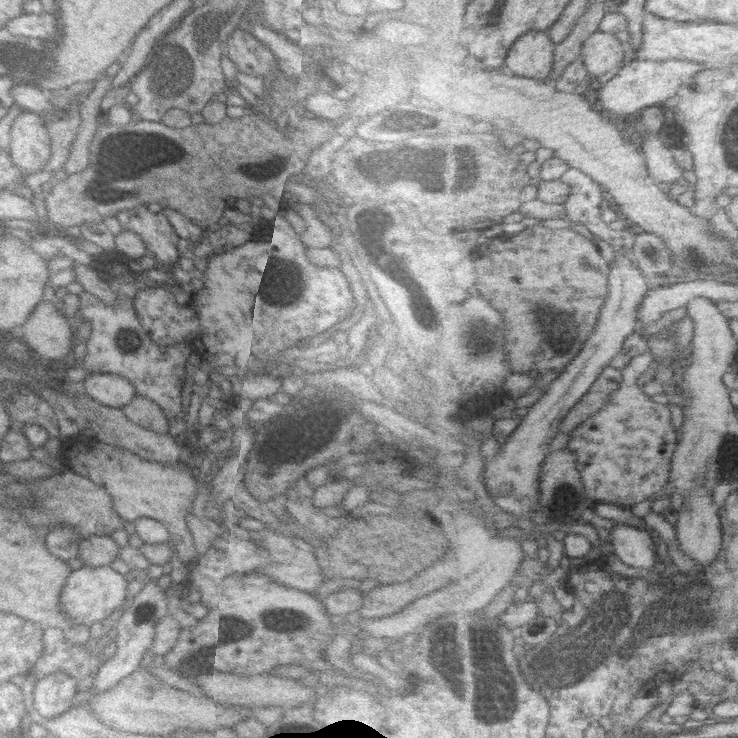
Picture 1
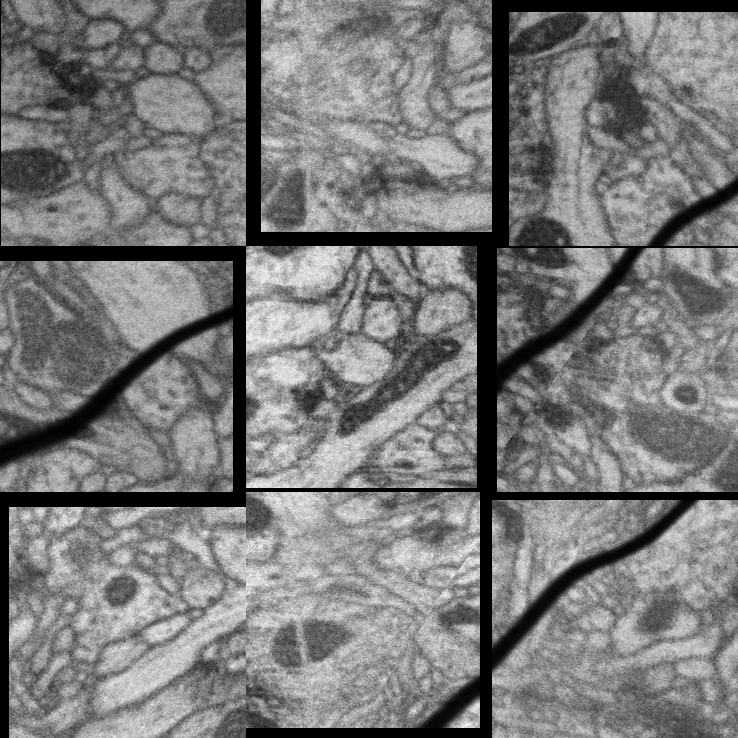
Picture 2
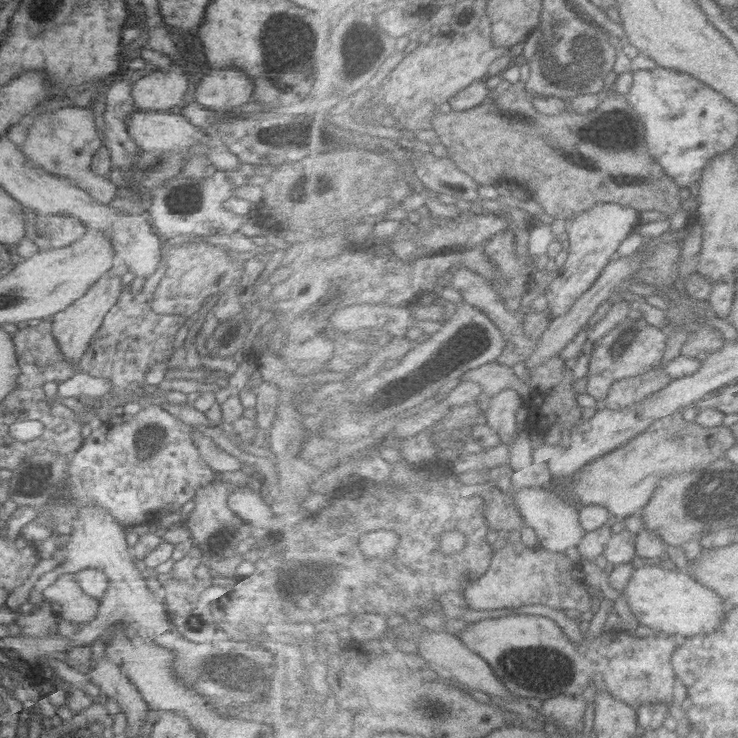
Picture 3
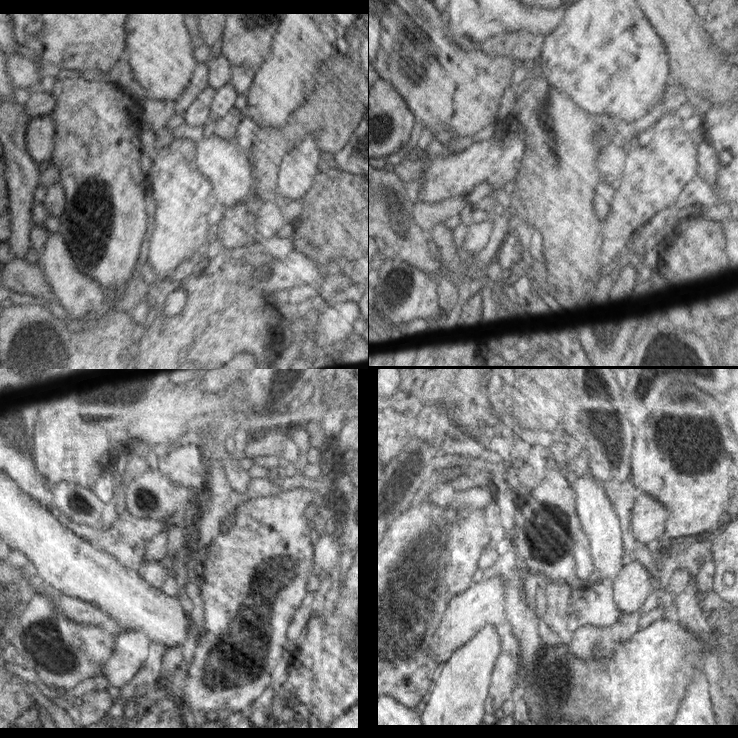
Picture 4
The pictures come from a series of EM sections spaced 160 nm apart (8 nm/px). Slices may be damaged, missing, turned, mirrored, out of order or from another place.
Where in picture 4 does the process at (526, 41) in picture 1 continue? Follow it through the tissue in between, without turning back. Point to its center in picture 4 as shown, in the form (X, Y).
(648, 519)

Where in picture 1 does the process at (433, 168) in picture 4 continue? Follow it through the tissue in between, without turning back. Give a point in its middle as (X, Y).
(154, 230)

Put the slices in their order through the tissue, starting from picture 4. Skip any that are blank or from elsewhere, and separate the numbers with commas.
4, 3, 2, 1

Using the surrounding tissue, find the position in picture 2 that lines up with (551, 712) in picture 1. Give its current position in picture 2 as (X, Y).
(667, 482)

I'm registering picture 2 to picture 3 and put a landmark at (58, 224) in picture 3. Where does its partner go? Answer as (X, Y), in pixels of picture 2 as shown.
(267, 459)

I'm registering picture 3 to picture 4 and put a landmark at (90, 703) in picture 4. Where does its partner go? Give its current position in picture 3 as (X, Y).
(31, 629)

